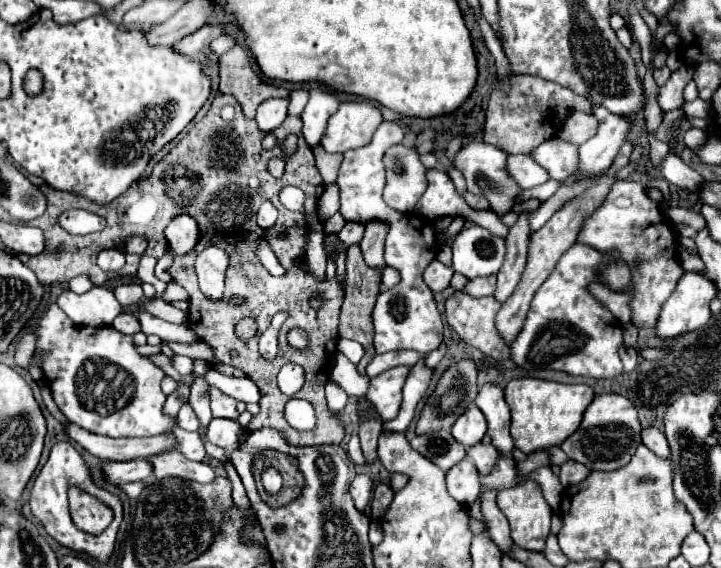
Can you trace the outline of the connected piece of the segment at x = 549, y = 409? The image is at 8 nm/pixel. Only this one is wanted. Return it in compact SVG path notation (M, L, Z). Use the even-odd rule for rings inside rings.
M512 379L506 385L506 403L512 411L512 439L514 445L528 453L538 449L560 445L566 437L570 437L582 421L586 407L594 399L594 389L590 385L564 385L556 381L544 379Z

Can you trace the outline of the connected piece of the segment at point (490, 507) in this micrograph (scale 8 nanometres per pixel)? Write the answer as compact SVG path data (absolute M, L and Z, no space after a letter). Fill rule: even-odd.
M494 489L482 493L482 497L480 497L480 509L482 509L484 519L488 521L488 531L490 531L492 541L500 549L508 549L512 545L510 527L508 527L508 521L504 517L504 513L496 505L496 491Z

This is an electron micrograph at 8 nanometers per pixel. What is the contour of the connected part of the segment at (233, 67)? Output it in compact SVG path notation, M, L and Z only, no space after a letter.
M240 45L232 47L218 59L218 71L220 71L218 91L234 95L236 101L242 105L242 113L248 119L254 119L254 113L262 101L272 97L284 99L288 97L286 89L266 85L260 81L260 77L248 65L246 51Z

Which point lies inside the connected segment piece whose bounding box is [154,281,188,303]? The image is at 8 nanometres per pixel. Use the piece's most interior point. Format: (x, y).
(173, 293)

